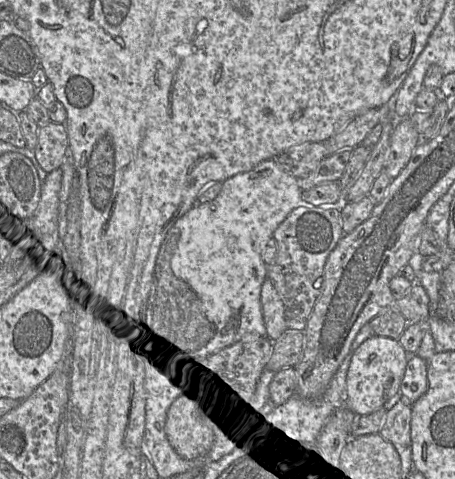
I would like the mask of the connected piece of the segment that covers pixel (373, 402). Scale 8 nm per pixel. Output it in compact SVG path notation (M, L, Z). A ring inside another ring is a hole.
M373 336L353 351L347 370L345 406L358 417L385 410L396 398L409 354L398 341Z

